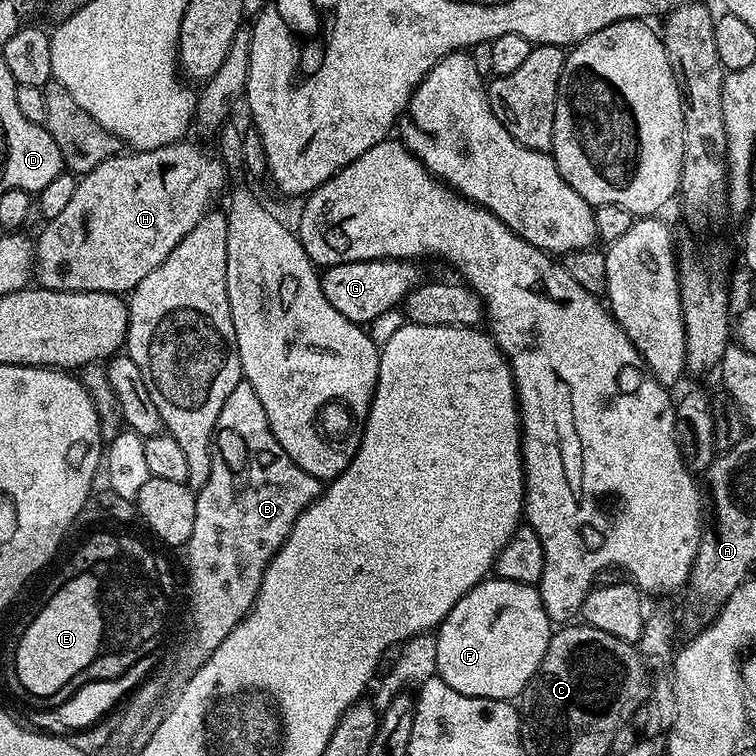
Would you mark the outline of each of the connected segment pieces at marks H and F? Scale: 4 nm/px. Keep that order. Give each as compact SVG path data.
M188 143L167 144L161 148L146 150L145 152L128 150L119 156L111 156L110 159L102 162L92 172L83 173L79 177L74 190L74 198L68 203L66 210L62 210L62 214L58 214L58 218L47 221L39 229L40 237L35 237L35 283L39 287L58 290L59 292L115 292L117 294L128 294L138 286L138 282L142 282L142 278L146 278L146 274L158 270L158 266L162 266L166 254L170 254L170 250L174 250L174 246L178 246L178 242L182 242L182 238L186 238L186 234L190 234L190 230L194 230L194 226L198 226L198 222L213 207L212 199L223 190L224 183L227 182L228 175L230 175L229 169L219 155L213 154L211 156L210 153L203 152L198 145Z
M485 578L456 603L435 629L438 648L435 675L442 677L446 686L458 690L458 694L515 701L530 678L534 678L553 631L554 621L546 614L546 606L542 606L539 587L513 580Z

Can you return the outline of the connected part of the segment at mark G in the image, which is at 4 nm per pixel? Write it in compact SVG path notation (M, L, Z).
M363 260L362 262L342 262L329 264L323 269L322 283L326 302L350 318L350 322L361 326L371 325L378 314L386 310L400 308L404 300L421 283L422 277L415 263L410 260Z

